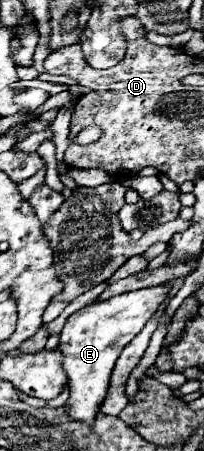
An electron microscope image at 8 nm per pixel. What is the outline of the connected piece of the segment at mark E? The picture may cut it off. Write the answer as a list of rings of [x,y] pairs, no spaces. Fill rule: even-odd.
[[[161,284],[153,288],[119,294],[109,300],[85,306],[79,312],[71,314],[61,332],[59,350],[65,356],[63,366],[71,388],[67,412],[73,420],[89,426],[95,422],[95,414],[99,412],[99,406],[107,394],[109,378],[121,350],[143,330],[145,322],[159,310],[165,298],[167,298],[167,284]]]

